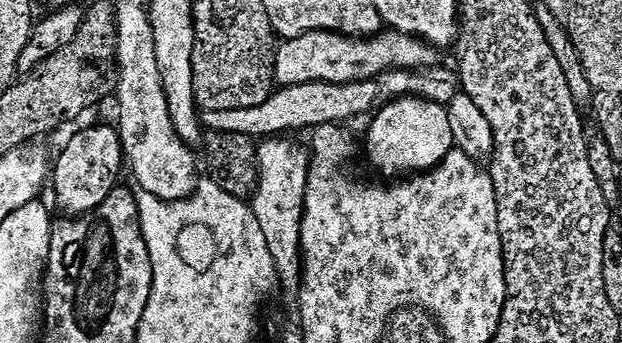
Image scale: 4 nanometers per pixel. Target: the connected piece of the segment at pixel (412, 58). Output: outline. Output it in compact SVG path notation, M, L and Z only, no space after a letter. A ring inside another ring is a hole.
M391 29L377 36L353 37L332 31L311 31L302 37L283 40L276 50L275 84L280 87L314 83L348 84L350 81L372 79L388 70L420 70L441 64L441 52L416 39Z

